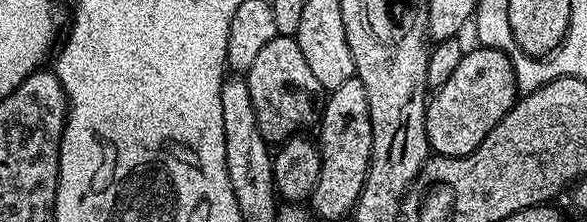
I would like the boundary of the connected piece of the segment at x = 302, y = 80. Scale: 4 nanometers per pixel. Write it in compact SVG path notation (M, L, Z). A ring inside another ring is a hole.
M278 34L268 42L249 66L246 79L260 134L269 145L280 146L293 139L299 133L296 131L311 118L312 111L315 108L317 111L318 104L308 97L308 92L319 93L320 83L310 74L310 66L306 66L306 58L302 58L302 50L298 50L293 37Z

